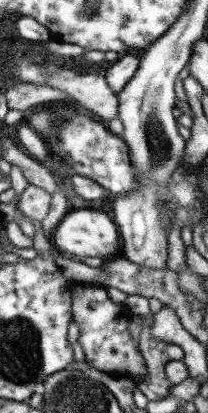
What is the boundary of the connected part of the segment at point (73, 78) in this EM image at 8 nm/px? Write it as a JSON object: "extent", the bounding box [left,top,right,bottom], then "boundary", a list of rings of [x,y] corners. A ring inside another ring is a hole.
{"extent":[46,69,118,124],"boundary":[[[56,69],[46,76],[46,84],[66,91],[80,106],[107,124],[118,115],[117,92],[108,87],[106,79],[97,74],[77,74],[71,70]]]}

